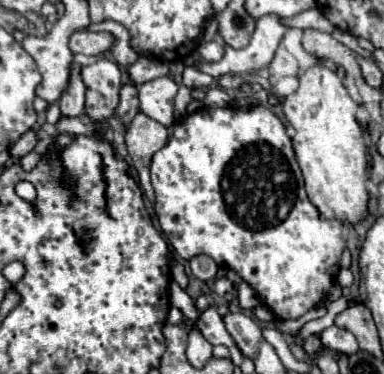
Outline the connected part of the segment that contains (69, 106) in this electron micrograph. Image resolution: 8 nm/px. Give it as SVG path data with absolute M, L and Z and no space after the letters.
M72 61L70 67L70 85L66 89L66 93L62 93L58 105L64 117L68 115L82 115L84 113L84 83L80 79L80 65L76 61Z

